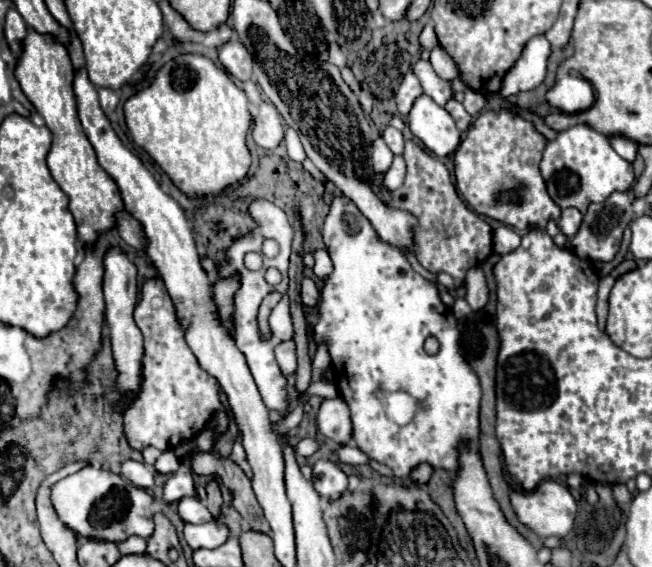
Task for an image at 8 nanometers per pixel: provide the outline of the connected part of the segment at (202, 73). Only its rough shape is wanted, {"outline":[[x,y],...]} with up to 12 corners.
{"outline":[[202,54],[124,114],[188,196],[242,180],[248,98]]}

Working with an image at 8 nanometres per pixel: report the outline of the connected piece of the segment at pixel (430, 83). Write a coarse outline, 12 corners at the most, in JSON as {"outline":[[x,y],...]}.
{"outline":[[418,60],[412,70],[424,94],[444,106],[452,98],[450,82],[436,76],[430,62]]}

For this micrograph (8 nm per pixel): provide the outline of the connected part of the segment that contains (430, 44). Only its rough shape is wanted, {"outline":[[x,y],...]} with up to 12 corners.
{"outline":[[432,24],[420,34],[420,44],[426,50],[438,46],[438,36]]}

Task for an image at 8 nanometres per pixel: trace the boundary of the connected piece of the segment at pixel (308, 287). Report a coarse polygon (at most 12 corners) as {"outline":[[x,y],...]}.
{"outline":[[302,280],[302,302],[308,308],[318,304],[314,280]]}

